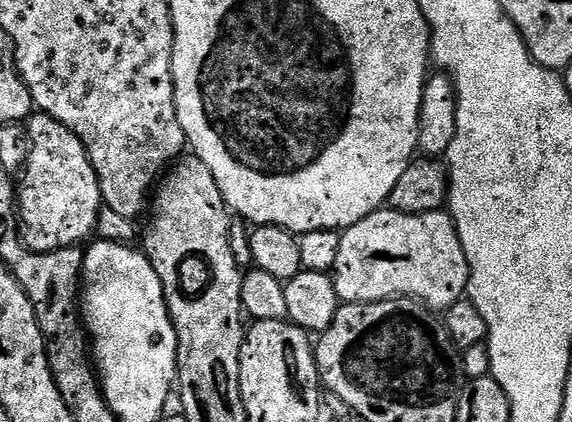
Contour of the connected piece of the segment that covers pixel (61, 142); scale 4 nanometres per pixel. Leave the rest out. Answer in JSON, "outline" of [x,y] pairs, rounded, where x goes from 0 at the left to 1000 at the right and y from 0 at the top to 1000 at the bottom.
{"outline":[[[61,268],[49,289],[49,318],[54,327],[54,365],[38,431],[30,448],[31,521],[38,526],[35,562],[44,585],[56,597],[84,600],[94,592],[124,588],[149,576],[147,569],[166,552],[173,502],[180,488],[175,424],[157,384],[147,339],[115,299],[91,275]]]}

